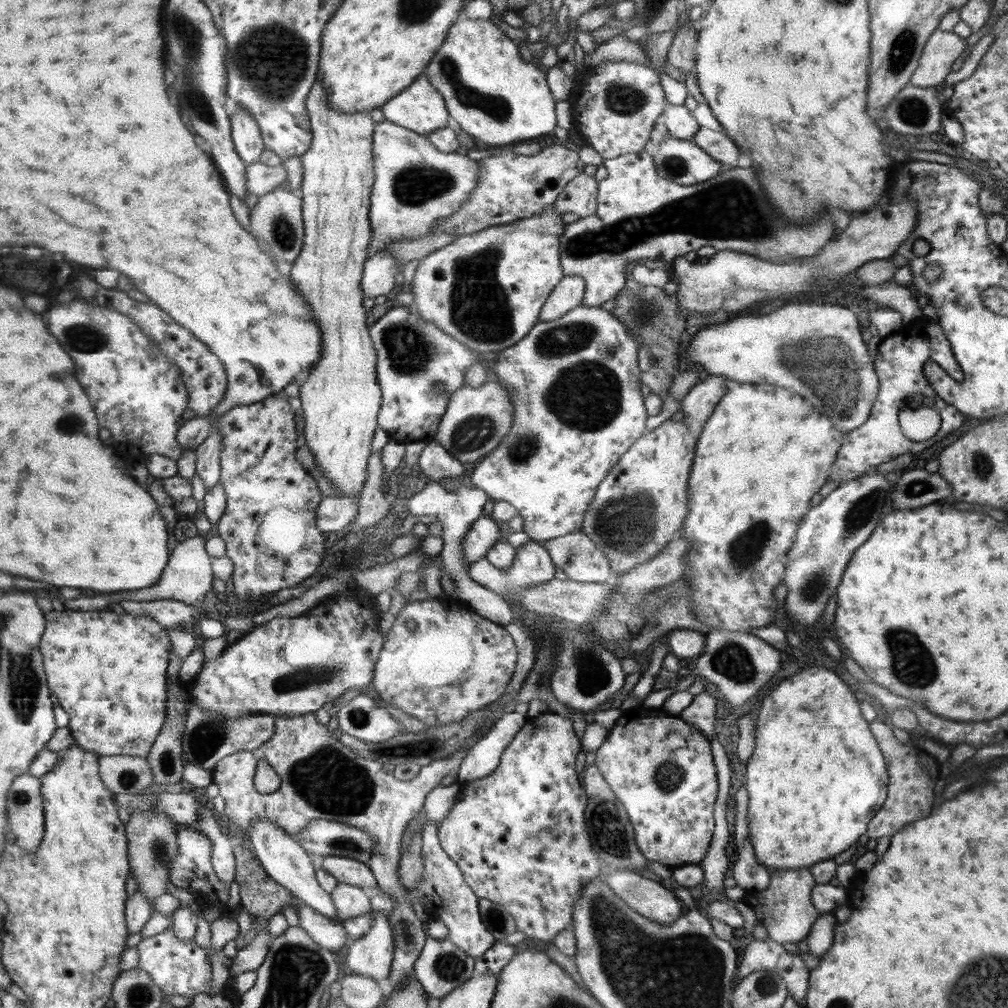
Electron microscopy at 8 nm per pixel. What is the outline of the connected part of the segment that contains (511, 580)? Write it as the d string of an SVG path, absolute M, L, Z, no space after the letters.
M529 541L522 547L516 548L516 558L514 558L510 570L498 570L486 558L482 558L474 563L470 563L469 576L476 583L493 591L496 595L500 595L506 600L514 601L519 596L518 593L522 593L524 589L555 579L555 573L556 568L547 550L541 544Z

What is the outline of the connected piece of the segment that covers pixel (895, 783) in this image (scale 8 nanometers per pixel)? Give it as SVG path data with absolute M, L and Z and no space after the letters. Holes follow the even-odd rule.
M876 720L870 722L869 727L882 751L889 774L888 798L884 801L881 810L870 820L865 832L870 838L869 844L872 845L881 836L892 836L902 826L906 826L908 822L914 822L918 818L926 818L930 814L932 802L934 802L934 780L938 780L940 772L938 772L938 764L936 764L933 756L930 760L930 756L924 754L920 748L916 748L916 746L911 748L898 741L892 733L893 726ZM931 768L933 769L934 778L930 777Z

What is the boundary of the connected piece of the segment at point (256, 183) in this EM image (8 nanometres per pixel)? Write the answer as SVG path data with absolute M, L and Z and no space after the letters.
M260 161L248 164L245 175L249 194L256 195L259 198L272 193L275 188L278 188L287 179L287 172L282 164L266 166Z

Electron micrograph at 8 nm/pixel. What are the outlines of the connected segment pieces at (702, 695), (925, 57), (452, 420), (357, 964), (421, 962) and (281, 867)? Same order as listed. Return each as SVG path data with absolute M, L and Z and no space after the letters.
M694 689L691 703L678 715L699 730L709 742L716 737L716 699L707 691Z
M936 29L926 41L910 84L921 88L938 88L950 75L953 62L966 50L966 39L953 31Z
M498 379L486 381L480 388L462 386L451 393L446 412L440 417L438 430L432 439L443 446L462 464L474 462L501 443L512 426L514 407L509 392Z
M371 910L372 922L364 936L355 939L348 948L346 964L352 974L373 978L383 983L390 974L393 961L394 937L388 917Z
M428 935L425 945L415 960L412 975L430 997L443 999L457 986L471 979L471 976L475 973L474 963L475 958L450 942L450 939L436 940L434 936Z
M262 819L254 821L247 831L248 838L251 840L251 851L272 880L287 888L293 896L311 906L318 914L328 916L331 920L340 921L331 896L316 880L314 866L310 861L312 856L296 842L295 836L279 828L278 825Z

